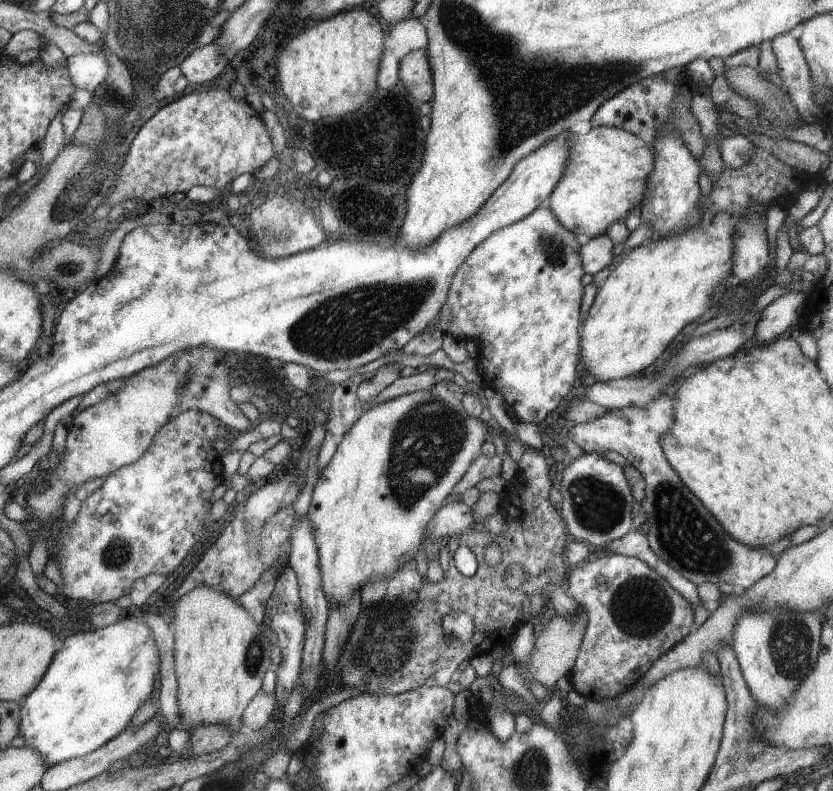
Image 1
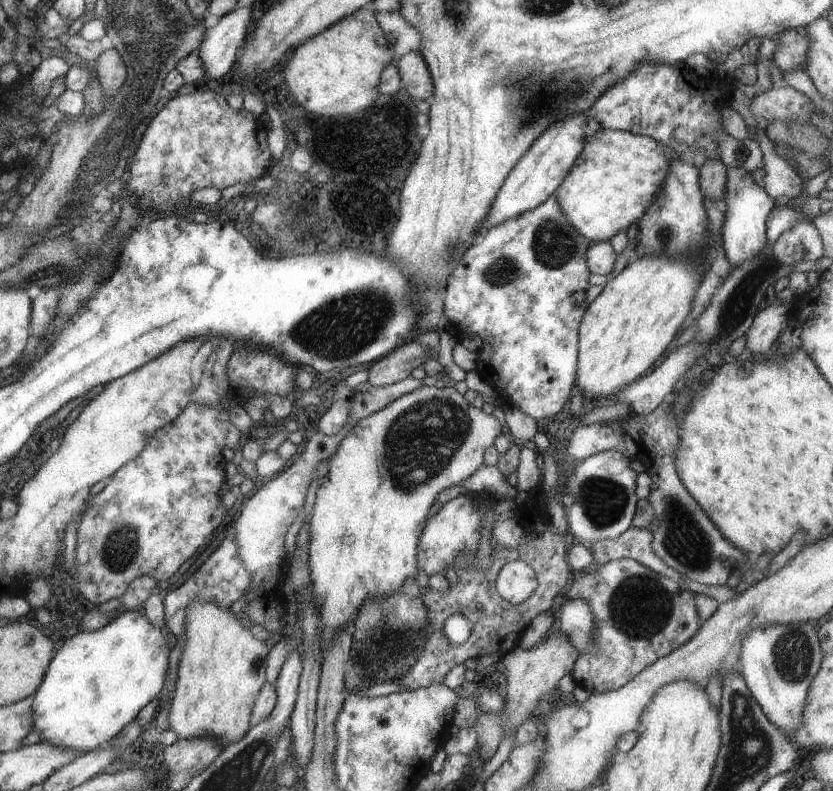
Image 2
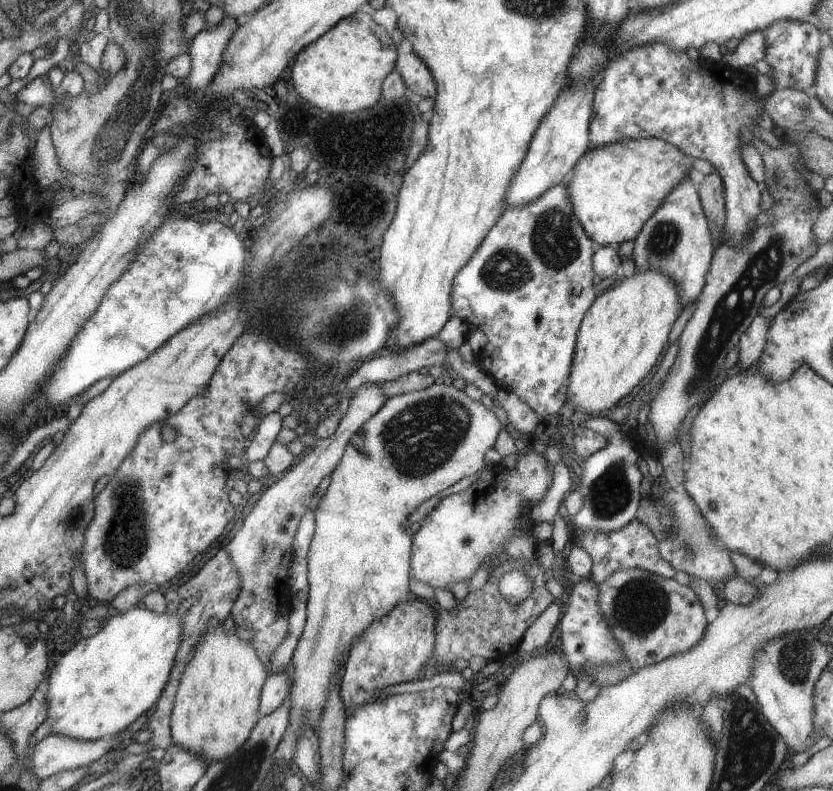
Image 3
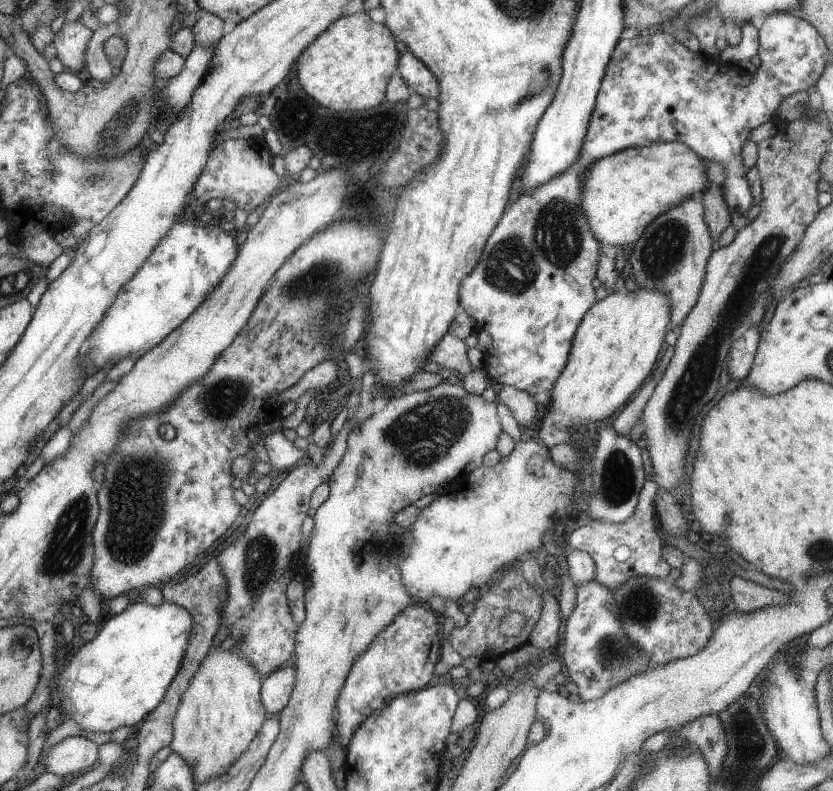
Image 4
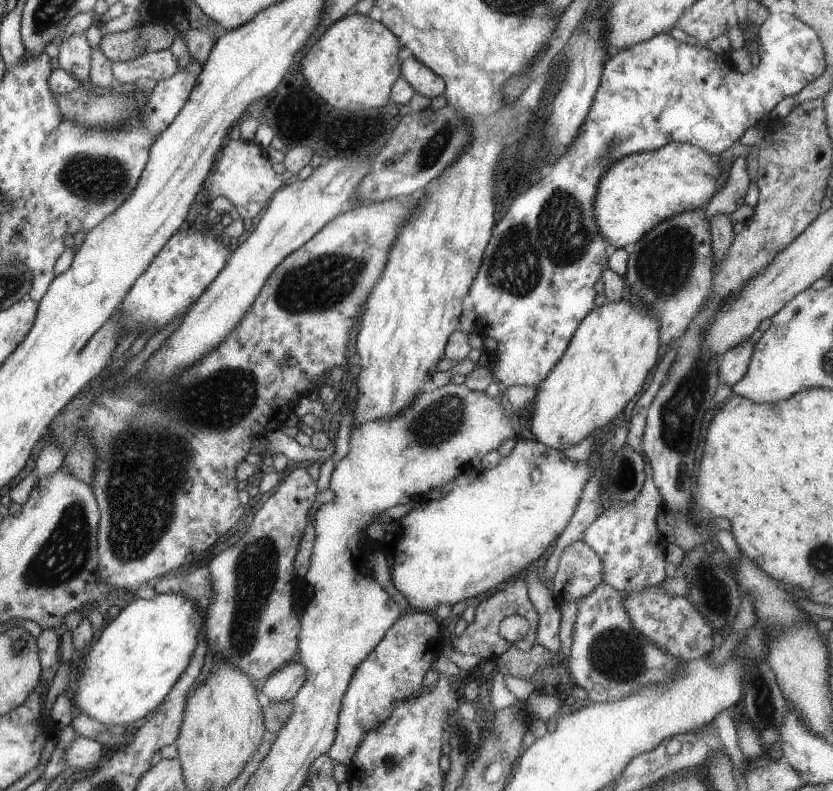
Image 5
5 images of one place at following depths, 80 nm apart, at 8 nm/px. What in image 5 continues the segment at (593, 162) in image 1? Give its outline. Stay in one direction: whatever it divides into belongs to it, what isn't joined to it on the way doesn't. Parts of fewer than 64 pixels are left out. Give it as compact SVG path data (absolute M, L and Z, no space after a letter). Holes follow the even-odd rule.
M670 141L658 150L625 156L612 163L599 180L595 198L599 233L617 249L630 249L657 224L690 209L706 208L729 176L720 160L720 156L690 143Z

